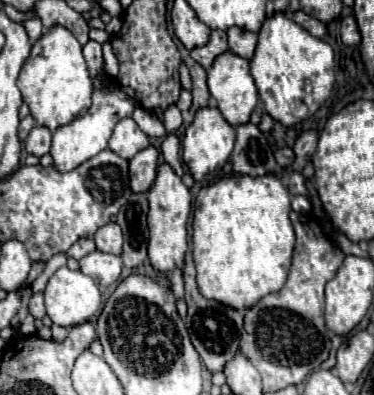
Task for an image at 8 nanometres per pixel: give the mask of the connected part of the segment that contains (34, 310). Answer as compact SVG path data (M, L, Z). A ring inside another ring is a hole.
M34 293L30 297L30 303L28 303L28 309L32 313L34 319L42 319L46 315L46 307L44 307L44 293Z

